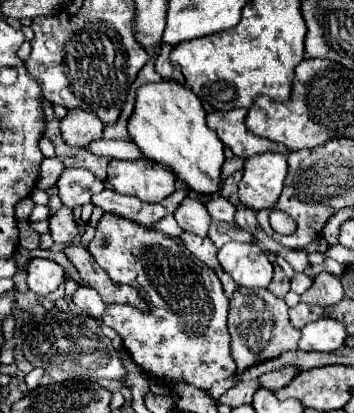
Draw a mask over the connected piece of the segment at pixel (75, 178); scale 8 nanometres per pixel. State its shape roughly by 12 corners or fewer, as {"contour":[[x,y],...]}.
{"contour":[[65,168],[57,179],[63,205],[91,203],[105,183],[84,168]]}

